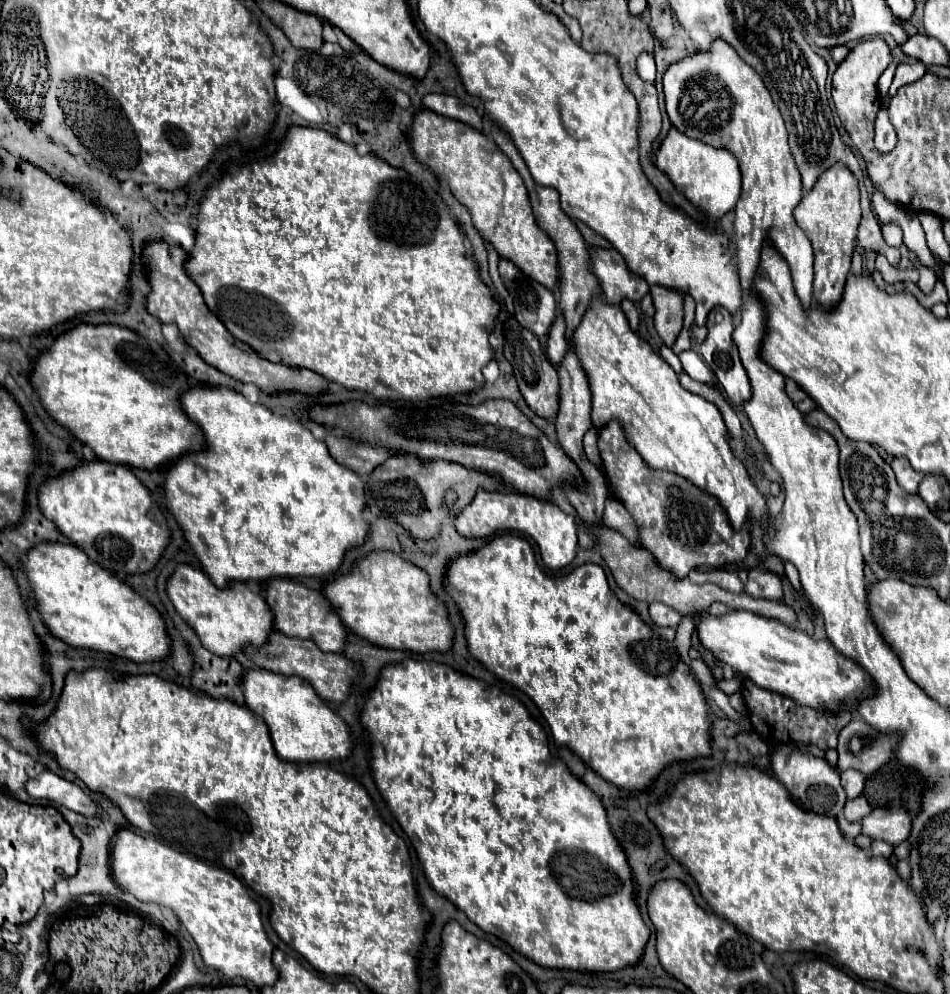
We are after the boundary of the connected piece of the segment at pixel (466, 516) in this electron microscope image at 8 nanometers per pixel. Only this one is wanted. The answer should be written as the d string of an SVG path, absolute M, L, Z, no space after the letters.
M478 491L474 501L456 517L456 529L464 537L490 537L496 531L520 531L528 533L542 551L542 561L548 569L562 569L576 557L578 551L578 529L576 519L564 513L558 505L540 501L520 493L500 491Z

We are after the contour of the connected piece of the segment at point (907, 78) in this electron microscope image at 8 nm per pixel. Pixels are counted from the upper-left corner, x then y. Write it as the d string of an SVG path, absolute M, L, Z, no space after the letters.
M906 63L906 65L898 65L898 67L896 67L894 81L892 81L892 87L890 87L890 93L888 93L886 99L892 99L892 97L896 95L896 91L898 91L902 85L918 81L924 73L926 73L926 69L924 69L922 63Z

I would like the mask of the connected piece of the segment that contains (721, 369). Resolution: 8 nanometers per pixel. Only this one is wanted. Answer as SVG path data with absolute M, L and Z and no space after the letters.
M716 307L712 309L712 313L708 313L708 319L706 319L706 329L708 329L708 335L704 339L704 343L698 347L704 363L710 367L710 371L716 375L720 387L724 389L724 395L728 397L728 401L732 403L734 409L742 411L742 403L748 401L748 397L752 397L752 385L748 381L748 373L746 369L742 367L742 361L738 357L738 349L732 341L732 333L734 333L734 317L724 309L724 307Z

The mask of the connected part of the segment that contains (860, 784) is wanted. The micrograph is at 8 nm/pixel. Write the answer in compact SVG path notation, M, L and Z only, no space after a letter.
M848 769L842 773L842 787L848 795L848 799L856 799L860 797L862 789L864 789L864 775L854 771L854 769Z

